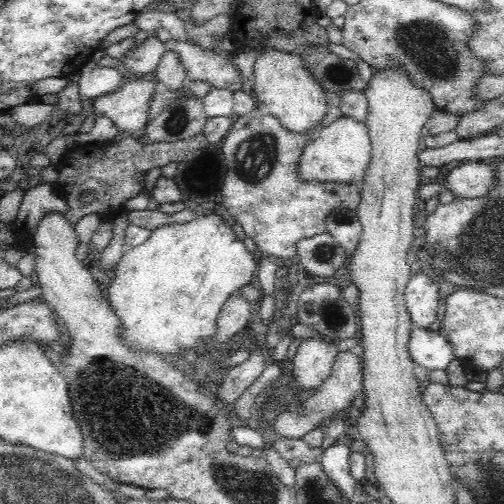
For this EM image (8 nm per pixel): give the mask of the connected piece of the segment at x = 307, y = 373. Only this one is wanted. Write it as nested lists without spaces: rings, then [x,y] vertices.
[[[322,339],[305,340],[293,356],[294,386],[302,390],[320,387],[328,378],[338,356],[337,344],[327,344]]]

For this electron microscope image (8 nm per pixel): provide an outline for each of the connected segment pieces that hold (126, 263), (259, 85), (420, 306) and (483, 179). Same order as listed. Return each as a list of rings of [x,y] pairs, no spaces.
[[[210,210],[199,212],[196,219],[188,223],[168,223],[165,226],[157,227],[152,231],[146,242],[139,246],[125,249],[119,264],[116,267],[114,280],[111,280],[108,287],[108,300],[110,300],[112,310],[115,311],[119,321],[122,322],[124,328],[124,340],[127,340],[128,347],[132,347],[132,351],[154,351],[156,354],[176,354],[179,349],[191,349],[196,351],[196,346],[201,343],[208,343],[209,339],[213,338],[216,328],[216,320],[218,314],[228,300],[228,297],[236,290],[242,288],[246,284],[250,284],[250,280],[254,277],[252,272],[257,267],[257,262],[254,262],[254,256],[246,250],[244,242],[240,241],[232,228],[228,227],[222,220],[220,215],[210,212]]]
[[[268,50],[264,54],[257,54],[254,83],[250,87],[251,93],[259,99],[263,108],[278,118],[282,126],[296,134],[316,128],[328,110],[323,88],[302,64],[300,56],[287,51]]]
[[[428,269],[410,276],[404,296],[413,328],[435,329],[438,322],[438,283],[434,284],[434,277]]]
[[[467,160],[448,172],[442,190],[450,190],[455,198],[479,198],[489,194],[492,184],[492,166],[484,161]]]

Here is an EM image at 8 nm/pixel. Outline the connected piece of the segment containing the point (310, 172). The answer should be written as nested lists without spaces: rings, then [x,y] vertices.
[[[342,116],[321,129],[320,136],[303,148],[299,174],[316,182],[342,182],[361,185],[371,161],[371,138],[366,122]]]

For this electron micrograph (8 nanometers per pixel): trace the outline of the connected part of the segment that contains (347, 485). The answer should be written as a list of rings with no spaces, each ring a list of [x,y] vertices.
[[[336,443],[323,450],[320,456],[321,467],[328,476],[328,481],[336,484],[336,487],[346,498],[352,498],[356,488],[355,479],[351,476],[349,469],[350,453],[348,445]]]

